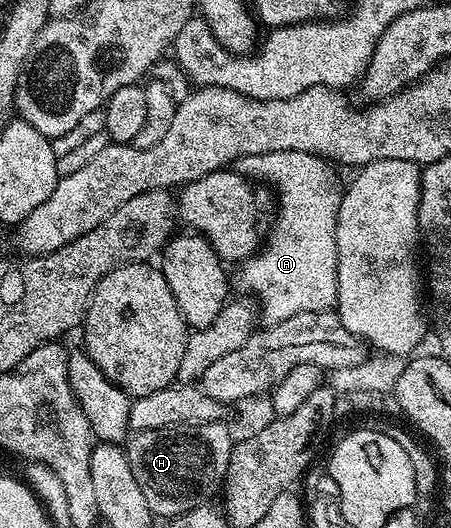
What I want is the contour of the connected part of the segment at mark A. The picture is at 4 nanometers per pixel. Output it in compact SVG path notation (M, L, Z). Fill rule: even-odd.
M276 150L275 153L244 155L235 169L248 179L261 179L275 187L279 195L279 209L265 246L248 257L240 266L241 285L257 295L262 320L269 325L282 323L301 312L328 311L336 306L338 293L337 215L342 192L335 187L332 166L328 160L302 150Z

